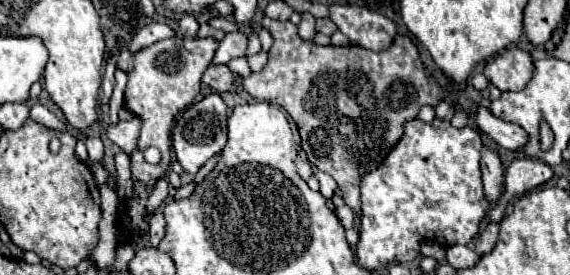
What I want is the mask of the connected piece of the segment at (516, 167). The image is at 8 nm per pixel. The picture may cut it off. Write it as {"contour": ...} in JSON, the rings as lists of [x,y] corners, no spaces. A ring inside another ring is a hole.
{"contour":[[[534,158],[514,160],[506,170],[506,192],[496,202],[496,206],[488,212],[488,220],[500,222],[508,200],[512,200],[516,194],[522,194],[522,192],[528,192],[528,190],[534,190],[534,188],[546,184],[552,176],[554,174],[552,174],[550,166],[540,160],[534,160]]]}

